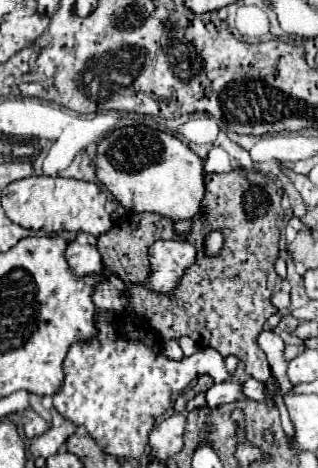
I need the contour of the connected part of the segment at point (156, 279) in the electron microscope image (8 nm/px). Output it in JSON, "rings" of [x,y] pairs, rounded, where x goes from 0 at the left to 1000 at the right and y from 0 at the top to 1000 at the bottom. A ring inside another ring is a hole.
{"rings":[[[579,511],[491,515],[472,528],[478,588],[465,592],[465,613],[503,626],[535,626],[560,609],[579,575],[610,562],[610,549],[616,532]]]}

